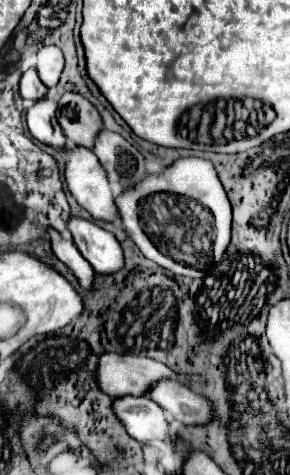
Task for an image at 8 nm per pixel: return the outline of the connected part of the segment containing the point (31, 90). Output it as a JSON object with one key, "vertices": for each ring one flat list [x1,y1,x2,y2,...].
{"vertices":[[30,68,30,70,26,70,22,74,22,78,20,78,20,94,22,94,22,98,36,100,36,98,44,96,46,92,48,92,48,88,42,86,36,68]]}

